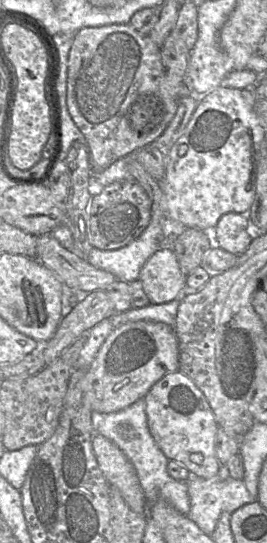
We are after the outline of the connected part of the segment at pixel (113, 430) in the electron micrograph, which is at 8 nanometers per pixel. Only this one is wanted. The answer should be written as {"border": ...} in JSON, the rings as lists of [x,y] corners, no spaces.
{"border":[[[145,399],[137,400],[131,406],[113,413],[91,413],[91,424],[94,434],[100,434],[111,440],[129,459],[135,467],[140,485],[143,489],[147,507],[157,499],[164,499],[179,513],[188,515],[190,499],[186,481],[173,479],[167,471],[169,459],[153,439],[147,424]]]}

